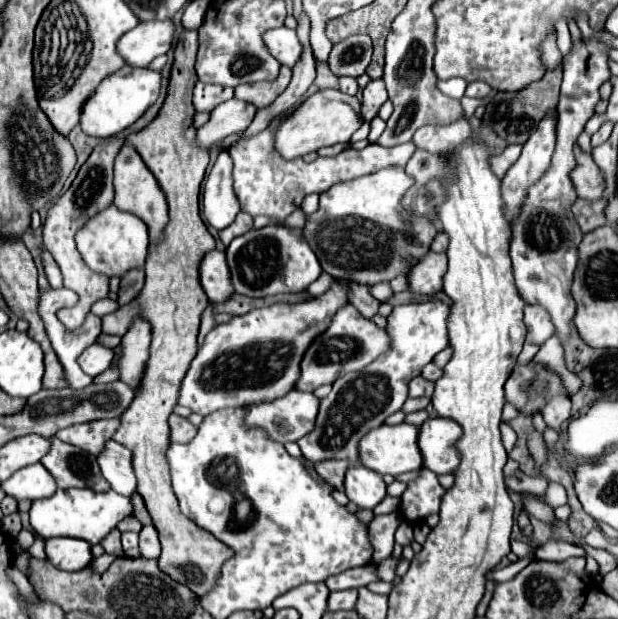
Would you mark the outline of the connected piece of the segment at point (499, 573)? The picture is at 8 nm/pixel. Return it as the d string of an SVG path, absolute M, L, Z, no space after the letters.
M533 554L528 555L525 558L520 558L520 560L516 560L514 564L510 564L510 566L506 566L506 568L494 568L494 570L490 570L488 574L486 574L486 578L488 580L498 580L498 582L504 582L504 580L508 580L508 578L512 578L514 574L518 574L528 562L531 562L533 558Z

